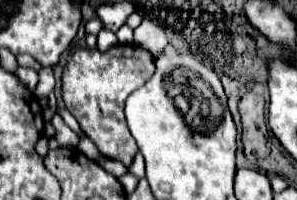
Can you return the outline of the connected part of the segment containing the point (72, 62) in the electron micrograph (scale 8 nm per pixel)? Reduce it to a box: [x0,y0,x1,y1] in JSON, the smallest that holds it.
[62,45,154,165]

